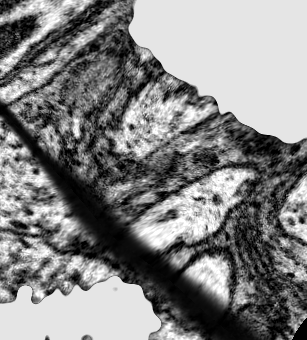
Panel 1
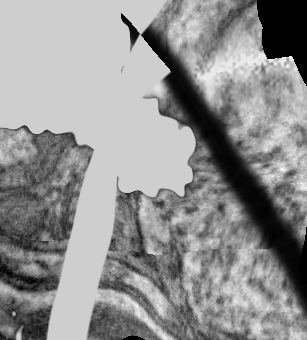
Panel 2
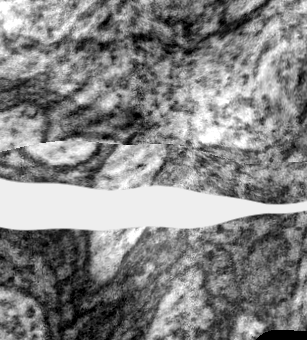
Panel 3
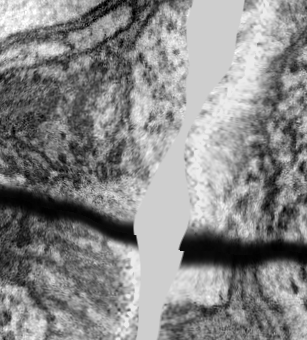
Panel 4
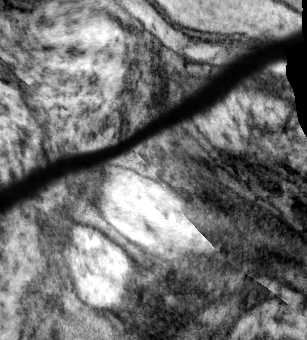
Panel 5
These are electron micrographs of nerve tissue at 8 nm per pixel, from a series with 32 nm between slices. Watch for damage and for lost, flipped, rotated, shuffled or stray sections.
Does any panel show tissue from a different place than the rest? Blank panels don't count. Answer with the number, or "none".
none

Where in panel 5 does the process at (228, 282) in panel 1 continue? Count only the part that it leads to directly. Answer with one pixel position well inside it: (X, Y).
(97, 268)

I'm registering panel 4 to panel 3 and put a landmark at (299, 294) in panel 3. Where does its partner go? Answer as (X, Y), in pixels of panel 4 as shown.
(3, 67)

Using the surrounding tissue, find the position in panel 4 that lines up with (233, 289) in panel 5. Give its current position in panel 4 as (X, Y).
(38, 252)

